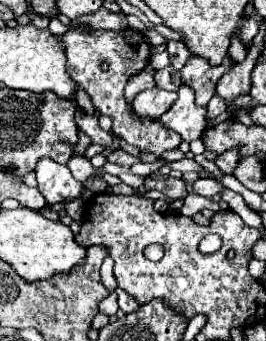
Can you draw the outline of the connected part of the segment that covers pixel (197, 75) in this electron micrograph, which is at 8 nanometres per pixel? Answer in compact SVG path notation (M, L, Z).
M192 55L182 69L182 81L196 91L196 103L206 105L216 95L218 79L228 73L232 65L232 59L224 59L218 67L212 67L206 59Z

